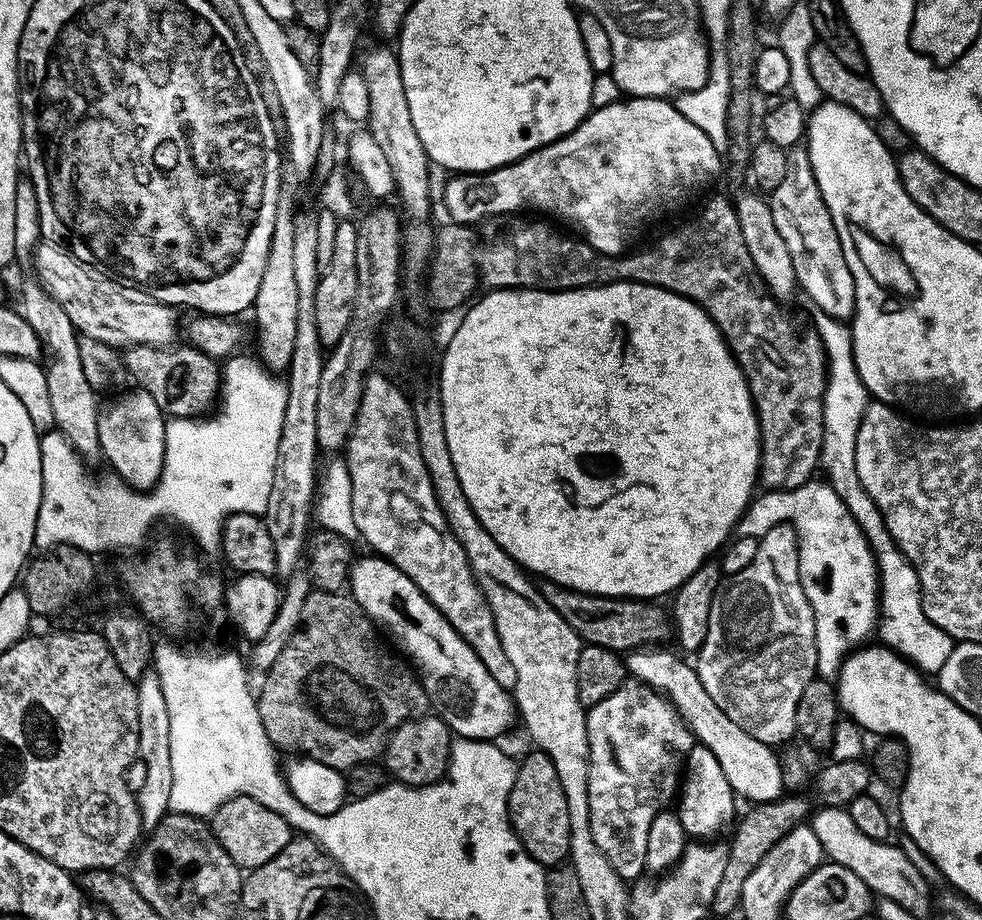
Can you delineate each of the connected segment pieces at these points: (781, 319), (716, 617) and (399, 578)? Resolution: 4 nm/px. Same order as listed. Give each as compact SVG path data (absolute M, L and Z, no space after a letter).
M712 196L708 201L704 204L704 209L701 210L700 213L697 214L693 220L688 220L685 222L681 228L676 228L673 232L668 232L665 236L660 236L656 241L653 242L649 248L644 248L641 252L636 252L637 250L629 251L627 254L621 254L618 256L607 256L606 254L602 254L601 252L596 252L591 248L589 244L585 244L583 239L575 238L576 240L571 240L568 236L563 236L560 232L552 232L552 228L548 224L543 224L540 220L520 220L524 218L500 218L495 222L488 222L483 225L484 232L482 230L482 247L479 249L479 283L483 285L485 289L495 290L498 288L540 288L543 292L559 292L566 288L590 288L593 286L599 286L602 284L614 284L617 280L630 280L634 284L649 284L650 286L654 286L655 288L665 288L666 290L670 290L674 294L678 294L679 296L685 296L686 298L690 298L696 304L700 304L702 306L702 310L706 310L706 314L710 314L710 318L712 321L716 323L718 326L718 330L724 335L724 340L728 343L728 349L732 351L732 356L737 362L740 364L740 367L744 369L744 377L748 380L748 385L750 386L750 390L752 391L752 400L756 403L756 417L758 418L758 422L760 423L760 475L758 477L759 483L763 485L765 489L768 490L783 490L786 488L797 488L798 486L802 486L806 483L807 480L813 479L817 475L818 469L820 468L820 451L822 450L822 434L824 433L824 391L826 390L826 382L828 381L828 359L826 358L826 354L824 353L824 347L822 346L822 338L818 334L818 330L816 329L816 325L809 322L807 319L799 320L796 316L787 316L784 313L785 305L781 303L781 301L777 300L775 296L773 296L772 291L766 286L766 282L762 278L762 274L758 274L758 270L754 266L754 258L750 258L750 250L746 250L746 242L742 238L742 230L738 226L738 214L736 213L736 205L733 203L731 199L727 200L724 196Z
M775 524L772 528L763 529L762 535L758 539L758 551L754 553L754 562L746 566L746 570L738 570L738 574L721 579L718 590L710 602L710 622L706 630L706 642L702 642L700 651L695 653L694 667L702 686L706 686L706 694L714 698L718 704L718 710L730 718L746 734L758 738L758 742L778 746L782 740L788 740L797 735L795 728L795 710L798 708L798 700L802 695L802 690L811 677L817 675L816 670L816 615L806 598L806 590L802 590L800 581L800 571L798 570L798 552L800 543L796 537L796 530L791 524Z
M367 555L361 560L359 557L352 561L352 571L348 574L350 595L368 615L373 625L380 630L385 628L392 635L393 642L405 652L403 655L414 665L435 715L444 720L446 726L451 728L457 737L466 740L499 741L499 736L511 726L512 719L515 721L518 716L513 697L509 693L508 696L504 693L507 692L505 685L492 677L490 670L486 670L478 654L474 654L474 650L460 637L458 630L450 626L450 622L437 610L434 602L430 602L430 598L422 594L422 590L418 590L418 586L414 586L414 582L410 582L410 578L402 574L402 570L398 570L398 566L394 566L382 556Z

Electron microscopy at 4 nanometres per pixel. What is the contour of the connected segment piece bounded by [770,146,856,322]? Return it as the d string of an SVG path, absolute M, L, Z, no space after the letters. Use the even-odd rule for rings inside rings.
M797 146L787 149L787 153L786 178L782 178L782 186L770 194L774 226L778 226L778 234L782 234L782 242L786 242L786 250L790 250L792 255L799 291L805 292L816 303L815 307L827 316L851 321L856 310L854 278L850 274L850 266L846 266L842 242L838 238L838 230L834 230L830 210L826 210L818 182L814 182L808 149Z

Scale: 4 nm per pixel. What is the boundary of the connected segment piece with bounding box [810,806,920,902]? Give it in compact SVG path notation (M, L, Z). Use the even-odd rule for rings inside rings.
M822 806L818 807L811 813L810 827L814 830L814 834L818 838L818 842L824 848L824 855L831 863L846 866L846 870L854 870L854 874L858 874L858 878L862 878L862 882L866 882L868 891L873 894L879 894L886 899L894 899L899 902L907 901L907 897L913 892L916 882L920 878L917 866L912 862L900 848L895 848L892 842L881 842L874 838L867 837L866 834L859 830L854 820L843 807Z

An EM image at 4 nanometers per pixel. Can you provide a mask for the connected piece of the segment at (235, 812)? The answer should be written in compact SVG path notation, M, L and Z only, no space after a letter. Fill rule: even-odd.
M234 796L224 801L224 805L211 817L210 827L226 854L230 854L232 861L244 870L261 868L294 839L293 825L288 824L286 818L248 796Z

